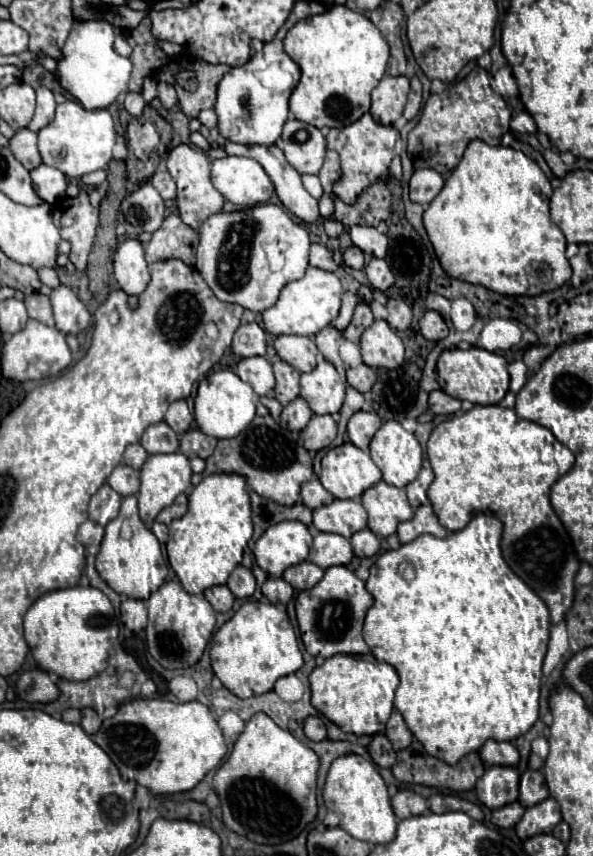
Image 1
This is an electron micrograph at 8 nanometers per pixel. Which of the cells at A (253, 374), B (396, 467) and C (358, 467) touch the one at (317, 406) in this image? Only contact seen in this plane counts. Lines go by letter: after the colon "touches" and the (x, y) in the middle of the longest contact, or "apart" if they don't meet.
A: apart
B: apart
C: apart

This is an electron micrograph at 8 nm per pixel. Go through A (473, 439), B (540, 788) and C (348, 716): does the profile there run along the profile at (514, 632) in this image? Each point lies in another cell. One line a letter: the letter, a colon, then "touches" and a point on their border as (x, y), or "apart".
A: touches (512, 569)
B: apart
C: touches (394, 670)

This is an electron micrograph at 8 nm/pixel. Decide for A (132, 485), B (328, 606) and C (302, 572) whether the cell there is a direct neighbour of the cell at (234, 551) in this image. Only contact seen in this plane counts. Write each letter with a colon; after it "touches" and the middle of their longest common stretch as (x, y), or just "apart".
A: apart
B: apart
C: apart

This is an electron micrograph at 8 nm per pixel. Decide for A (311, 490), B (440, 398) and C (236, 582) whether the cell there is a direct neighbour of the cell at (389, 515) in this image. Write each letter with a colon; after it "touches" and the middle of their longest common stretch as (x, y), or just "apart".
A: apart
B: apart
C: apart

